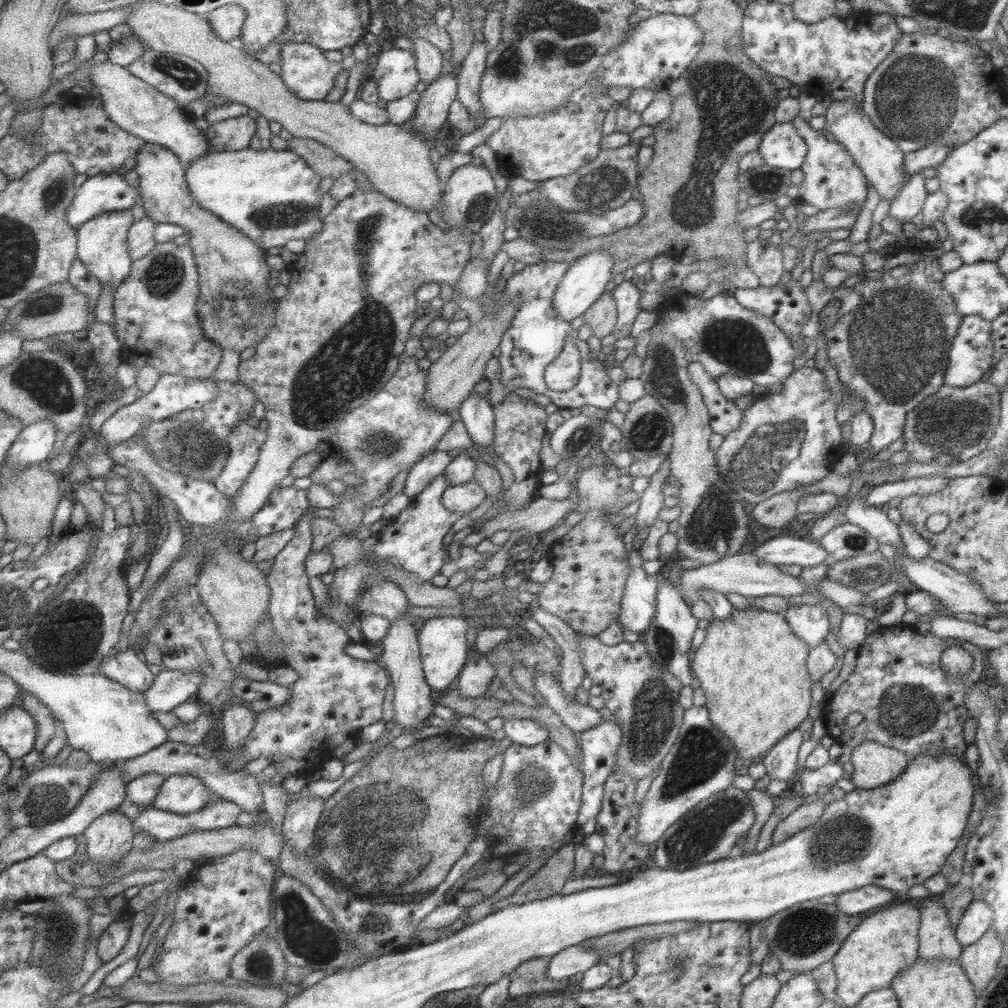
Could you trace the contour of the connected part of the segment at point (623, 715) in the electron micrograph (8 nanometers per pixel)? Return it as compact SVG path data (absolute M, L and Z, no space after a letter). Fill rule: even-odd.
M579 633L579 637L580 655L587 676L592 679L593 685L601 689L601 697L606 703L605 708L616 717L616 721L618 720L619 726L623 729L622 746L619 747L619 758L614 772L620 770L638 782L662 766L662 761L678 739L685 712L679 704L679 694L683 687L674 675L658 669L658 666L652 662L648 648L642 639L636 642L622 641L616 645L606 645L592 635Z

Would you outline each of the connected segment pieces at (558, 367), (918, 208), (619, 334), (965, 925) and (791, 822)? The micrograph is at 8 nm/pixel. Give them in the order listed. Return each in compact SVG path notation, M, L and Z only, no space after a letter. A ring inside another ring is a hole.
M569 339L564 353L547 368L547 383L557 391L576 388L581 382L584 359L581 349Z
M916 173L904 184L903 190L890 203L889 216L902 222L912 223L916 214L921 214L929 193L925 188L924 174Z
M624 281L612 291L612 296L617 306L617 322L613 334L617 340L622 340L628 337L634 318L640 312L640 290L632 281Z
M982 900L970 902L960 922L955 926L955 936L963 947L978 942L993 926L994 911Z
M822 799L802 803L797 810L794 810L789 817L776 826L772 835L772 845L784 842L793 834L808 828L808 826L813 826L813 823L824 813L825 806L826 803Z

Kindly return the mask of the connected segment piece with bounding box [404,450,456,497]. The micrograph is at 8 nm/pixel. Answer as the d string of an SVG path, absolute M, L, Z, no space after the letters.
M437 450L416 463L408 475L404 492L411 497L417 497L430 487L436 478L446 473L448 467L454 462L450 451Z

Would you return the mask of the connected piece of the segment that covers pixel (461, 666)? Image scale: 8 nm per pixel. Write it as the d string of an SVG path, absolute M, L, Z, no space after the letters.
M467 615L460 617L442 616L426 620L420 630L427 680L437 693L450 692L452 688L457 687L460 676L468 666L470 661L468 654L470 654L470 648L473 647L469 639L471 626L472 623Z

